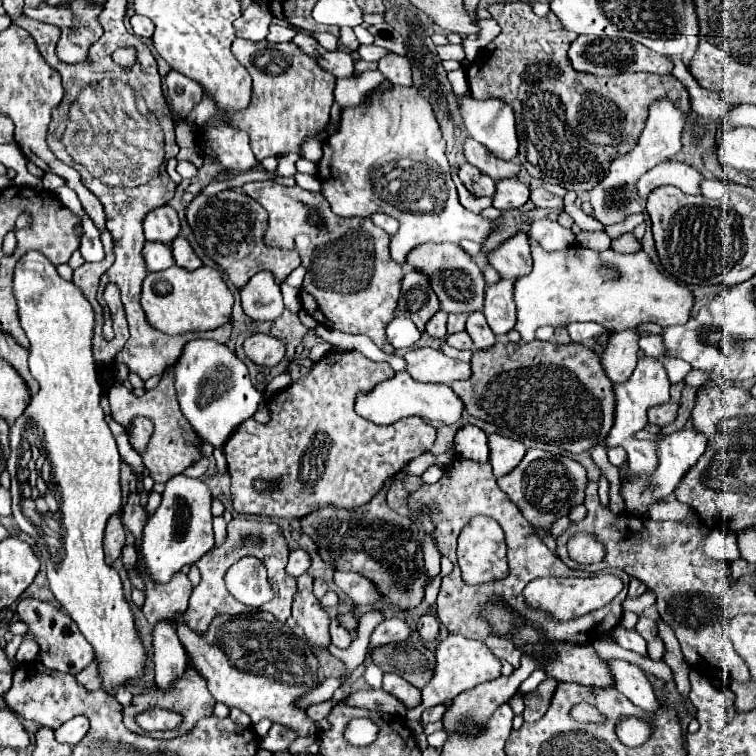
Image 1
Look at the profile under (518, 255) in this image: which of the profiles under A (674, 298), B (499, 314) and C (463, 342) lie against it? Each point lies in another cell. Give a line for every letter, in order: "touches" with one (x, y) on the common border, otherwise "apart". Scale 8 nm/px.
A: touches (531, 259)
B: touches (507, 279)
C: apart

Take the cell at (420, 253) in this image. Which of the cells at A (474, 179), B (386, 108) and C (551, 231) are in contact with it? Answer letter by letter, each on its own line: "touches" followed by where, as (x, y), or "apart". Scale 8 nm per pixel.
A: apart
B: touches (429, 242)
C: apart

